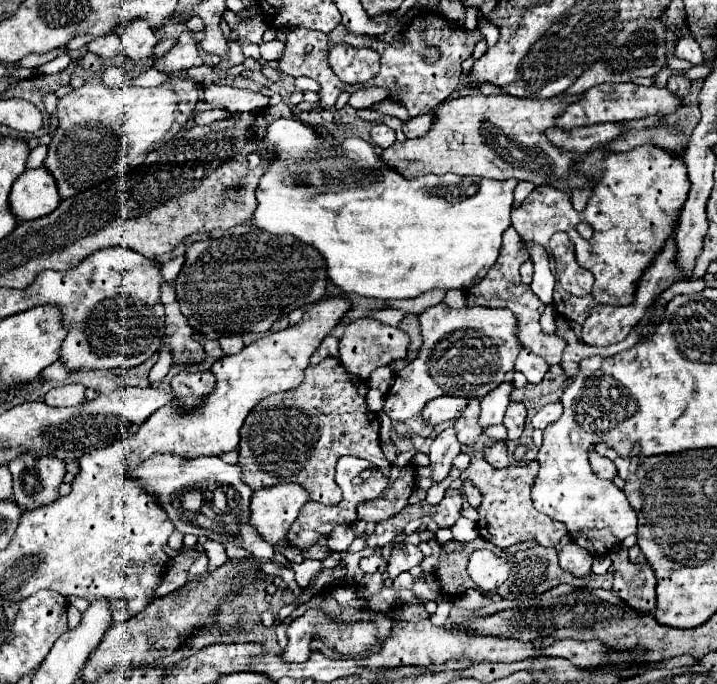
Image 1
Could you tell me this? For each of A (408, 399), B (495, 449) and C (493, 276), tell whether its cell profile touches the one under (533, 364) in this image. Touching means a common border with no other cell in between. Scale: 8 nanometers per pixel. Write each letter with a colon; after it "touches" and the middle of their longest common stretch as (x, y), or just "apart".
A: touches (516, 358)
B: apart
C: touches (538, 354)

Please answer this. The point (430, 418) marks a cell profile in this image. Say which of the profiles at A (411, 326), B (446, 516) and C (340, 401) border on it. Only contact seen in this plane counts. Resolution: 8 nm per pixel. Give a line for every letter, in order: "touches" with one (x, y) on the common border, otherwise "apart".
A: apart
B: apart
C: apart

